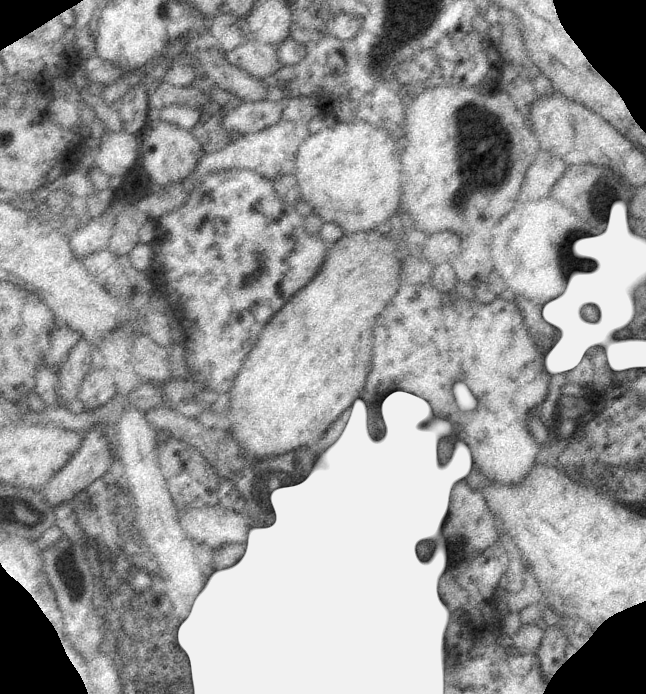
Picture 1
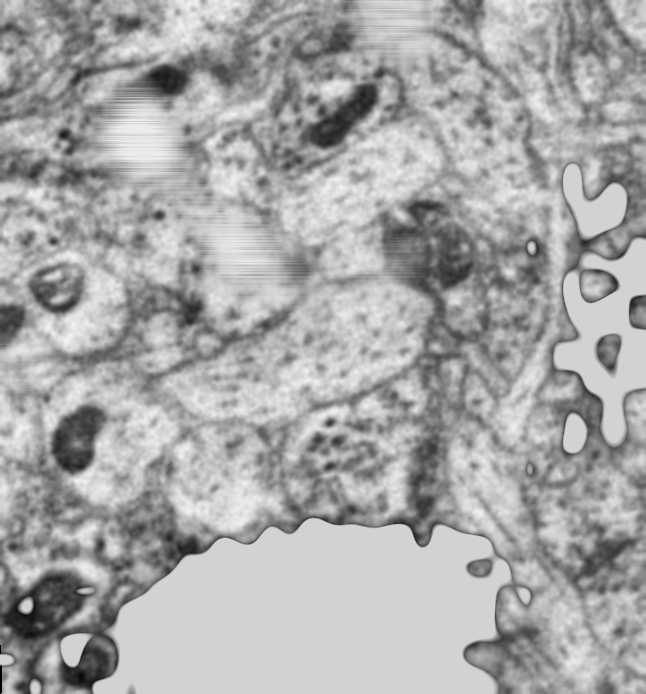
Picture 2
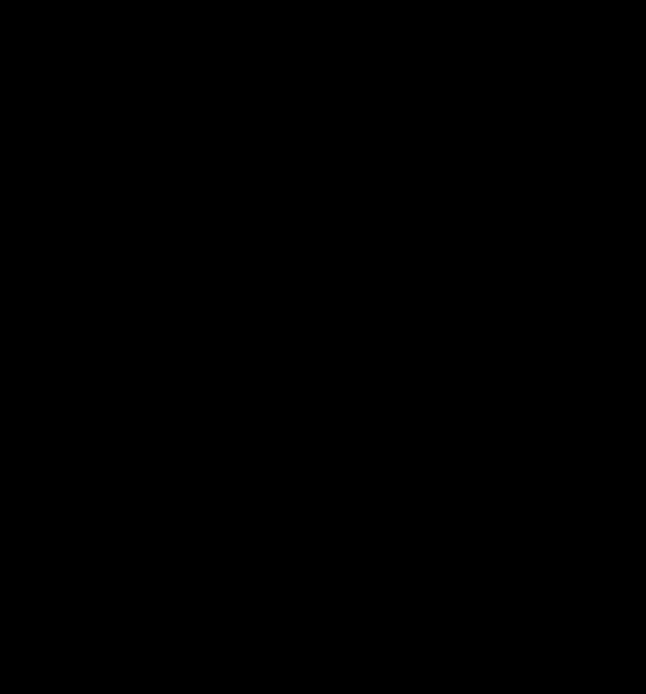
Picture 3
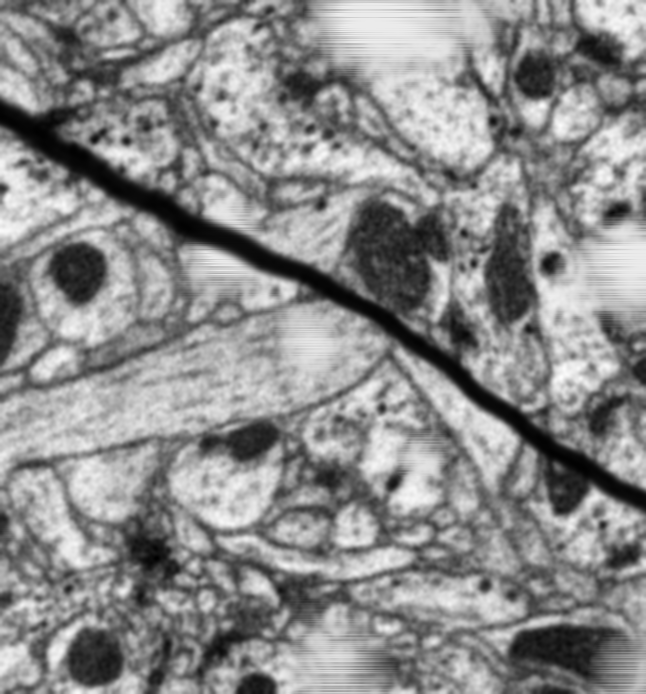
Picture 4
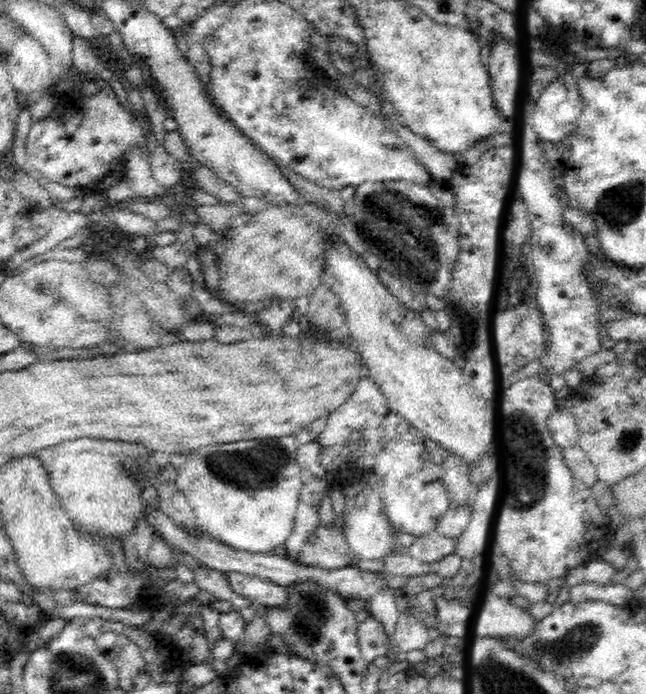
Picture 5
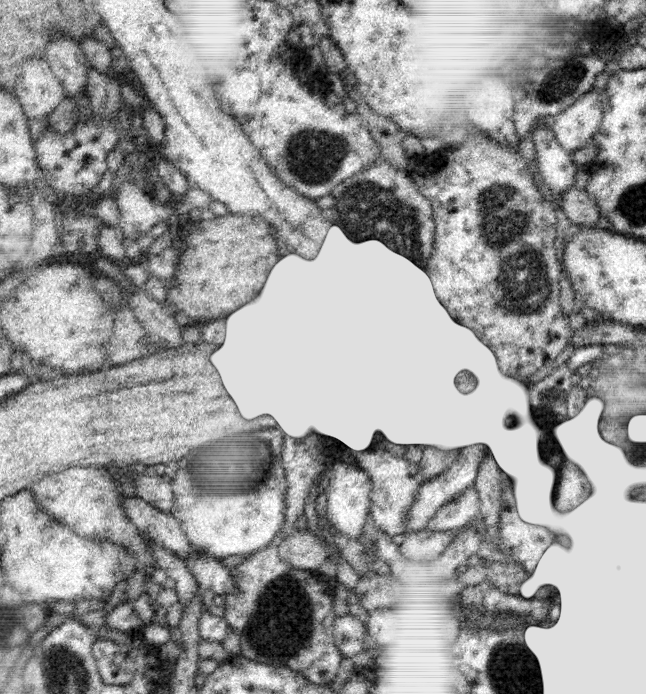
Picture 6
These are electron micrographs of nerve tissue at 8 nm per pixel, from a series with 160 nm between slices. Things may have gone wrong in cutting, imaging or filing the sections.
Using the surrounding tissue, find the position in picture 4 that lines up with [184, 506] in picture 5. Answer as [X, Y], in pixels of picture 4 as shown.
[174, 499]

